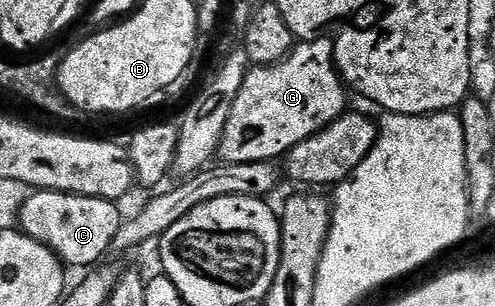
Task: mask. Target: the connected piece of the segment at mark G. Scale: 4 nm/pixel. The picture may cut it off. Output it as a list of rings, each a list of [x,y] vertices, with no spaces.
[[[326,39],[303,40],[295,44],[294,50],[283,61],[278,61],[275,65],[260,65],[247,72],[240,91],[234,97],[228,123],[218,141],[217,156],[225,164],[247,165],[257,161],[277,162],[285,158],[292,147],[296,147],[304,139],[313,137],[315,133],[319,133],[347,112],[348,89],[339,77],[338,66],[334,63],[333,40],[322,40]]]

